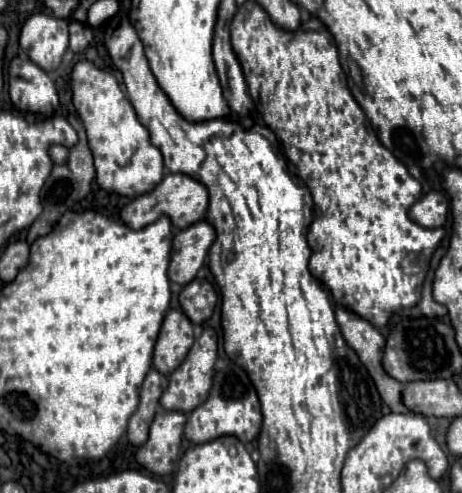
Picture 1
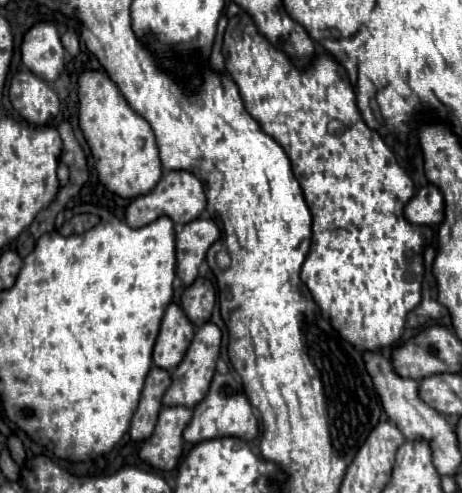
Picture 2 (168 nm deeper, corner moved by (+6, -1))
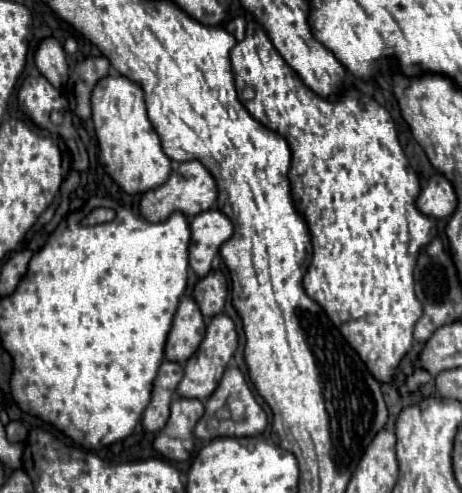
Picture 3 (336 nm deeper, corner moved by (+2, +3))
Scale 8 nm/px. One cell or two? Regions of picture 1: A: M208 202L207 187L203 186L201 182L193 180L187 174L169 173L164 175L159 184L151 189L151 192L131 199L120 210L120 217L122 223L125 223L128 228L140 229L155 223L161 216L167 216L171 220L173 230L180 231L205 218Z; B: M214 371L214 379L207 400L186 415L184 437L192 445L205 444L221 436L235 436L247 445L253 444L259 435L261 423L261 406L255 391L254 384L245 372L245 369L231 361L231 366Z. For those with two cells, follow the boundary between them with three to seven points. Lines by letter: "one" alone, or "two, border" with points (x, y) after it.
A: one
B: one

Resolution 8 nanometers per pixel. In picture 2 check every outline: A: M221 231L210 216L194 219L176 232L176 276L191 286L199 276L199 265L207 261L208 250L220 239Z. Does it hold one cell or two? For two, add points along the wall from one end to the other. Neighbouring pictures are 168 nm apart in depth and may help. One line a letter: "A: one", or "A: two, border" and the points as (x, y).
A: one

